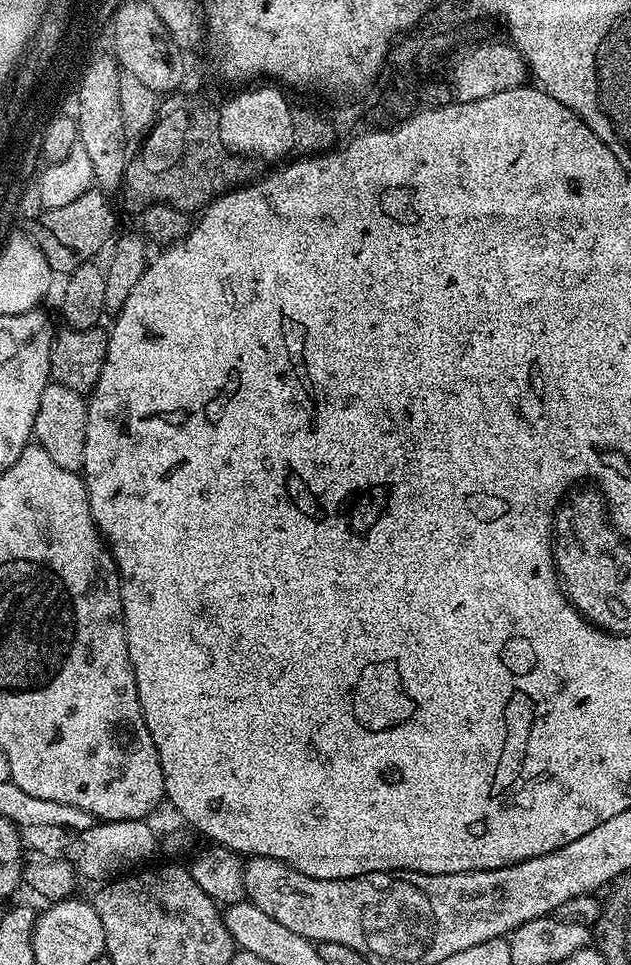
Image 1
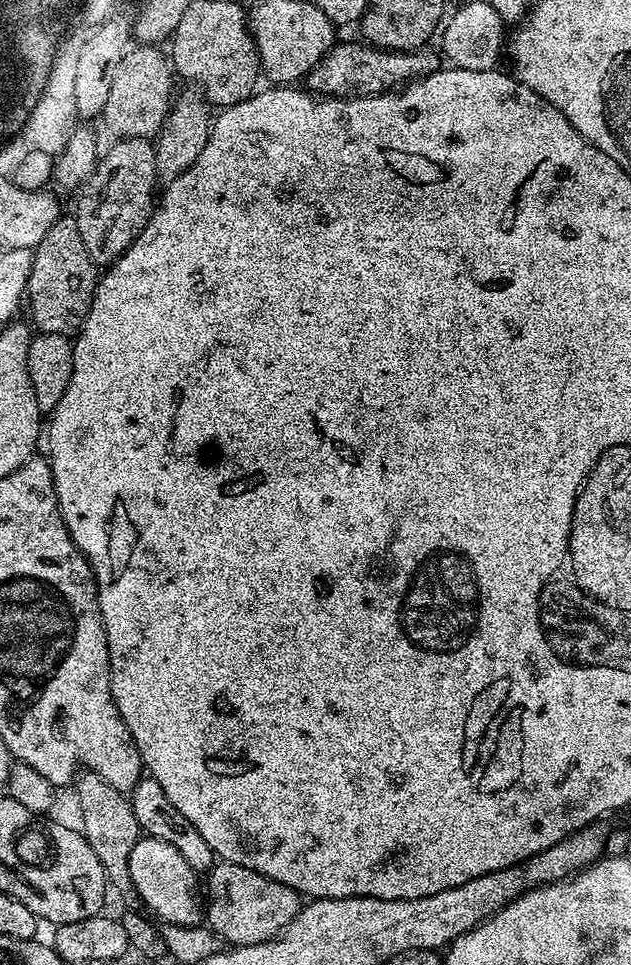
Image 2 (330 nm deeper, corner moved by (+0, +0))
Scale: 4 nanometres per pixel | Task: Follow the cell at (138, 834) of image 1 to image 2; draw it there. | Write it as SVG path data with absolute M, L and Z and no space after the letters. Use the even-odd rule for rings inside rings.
M141 837L128 859L131 880L137 897L161 919L163 923L197 927L204 918L202 888L198 874L180 851L168 842L152 837Z

